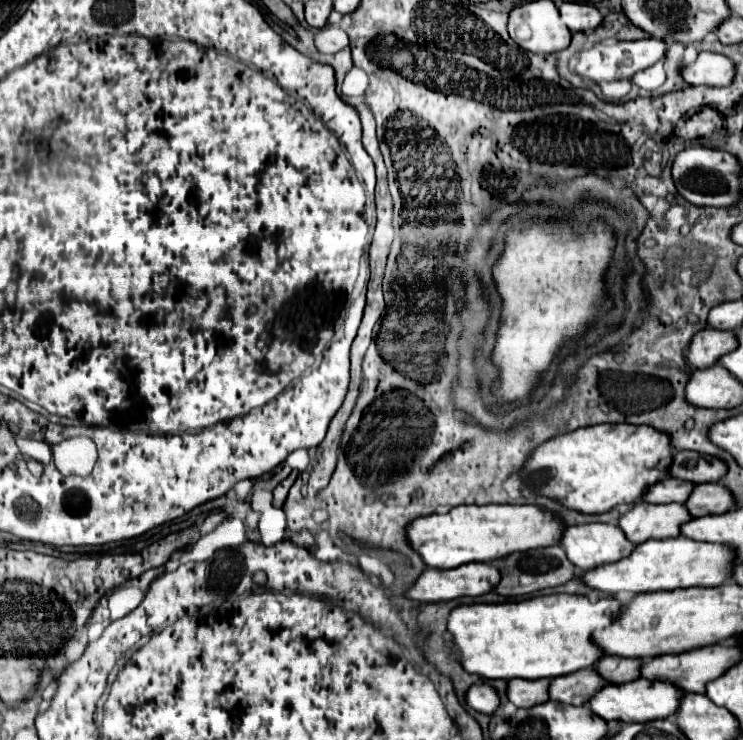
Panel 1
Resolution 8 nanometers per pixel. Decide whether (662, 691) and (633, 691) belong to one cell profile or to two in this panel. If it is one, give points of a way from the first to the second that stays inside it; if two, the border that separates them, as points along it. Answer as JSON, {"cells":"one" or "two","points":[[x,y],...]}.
{"cells":"one","points":[[647,695]]}

